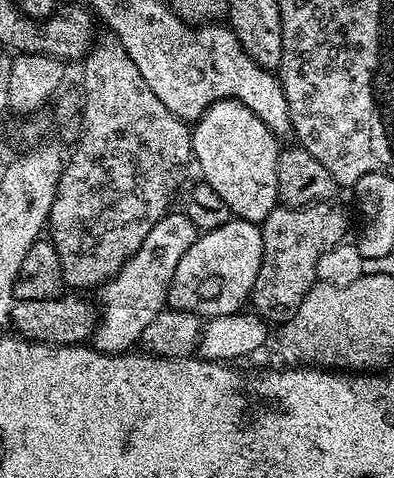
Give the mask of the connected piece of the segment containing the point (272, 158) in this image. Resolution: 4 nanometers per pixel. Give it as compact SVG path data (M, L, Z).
M220 100L215 102L197 121L192 125L191 135L193 137L192 159L197 160L201 167L200 179L227 202L227 206L233 211L234 217L239 220L252 220L254 222L264 222L271 214L271 210L278 207L277 198L277 154L279 151L278 137L273 131L247 106L243 106L237 100Z

